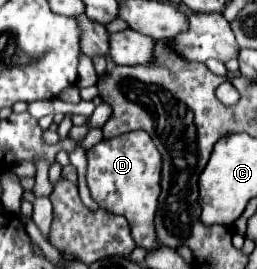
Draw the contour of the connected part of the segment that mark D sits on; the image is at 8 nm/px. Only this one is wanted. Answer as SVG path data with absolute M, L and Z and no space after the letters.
M128 132L116 136L112 140L102 140L94 148L86 152L88 156L88 188L92 198L100 204L100 208L122 214L132 228L134 242L152 250L156 246L156 232L152 228L152 220L156 214L156 204L160 196L160 152L152 144L146 132Z

